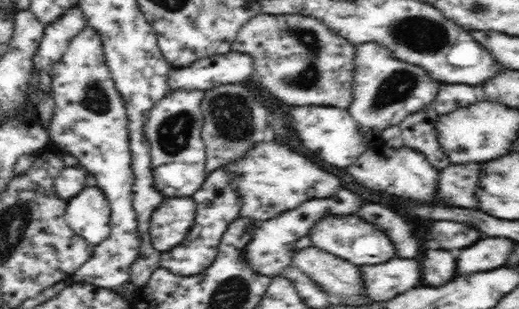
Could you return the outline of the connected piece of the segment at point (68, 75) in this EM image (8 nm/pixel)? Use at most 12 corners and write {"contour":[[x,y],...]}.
{"contour":[[101,37],[50,68],[50,142],[96,178],[111,232],[70,282],[130,282],[138,219],[128,118]]}

